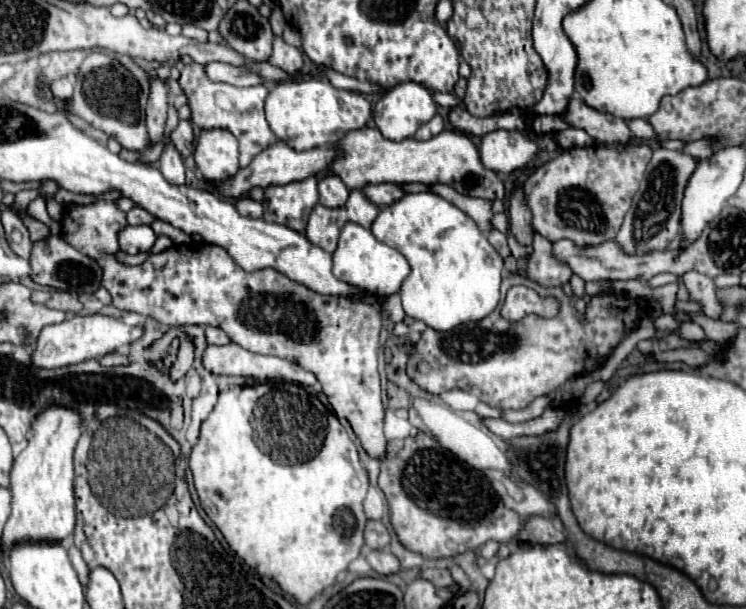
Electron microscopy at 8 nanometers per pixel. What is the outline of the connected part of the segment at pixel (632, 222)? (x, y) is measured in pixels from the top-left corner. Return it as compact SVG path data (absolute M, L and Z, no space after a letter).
M654 148L654 154L648 162L640 190L634 194L632 206L624 218L622 228L616 234L618 246L630 256L644 256L654 250L664 250L680 232L680 204L688 178L692 176L698 160L676 150Z

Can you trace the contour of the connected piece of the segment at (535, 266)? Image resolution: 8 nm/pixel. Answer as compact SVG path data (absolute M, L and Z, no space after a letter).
M534 236L534 252L528 262L528 278L538 282L546 288L562 288L570 282L570 276L574 274L568 264L560 262L554 252L552 244L548 240L542 240L542 236Z

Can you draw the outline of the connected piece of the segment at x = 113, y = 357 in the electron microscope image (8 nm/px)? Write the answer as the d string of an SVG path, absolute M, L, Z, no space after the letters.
M112 352L112 354L106 354L106 356L102 356L102 358L98 358L98 362L102 364L102 366L120 366L120 364L128 364L128 358L126 356L122 356L122 354L118 354L118 352Z

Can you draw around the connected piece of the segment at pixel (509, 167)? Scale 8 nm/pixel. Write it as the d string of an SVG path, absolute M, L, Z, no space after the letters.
M494 130L482 136L480 144L480 160L492 172L506 172L510 174L516 168L524 168L536 154L536 142L528 140L520 132L506 132Z

